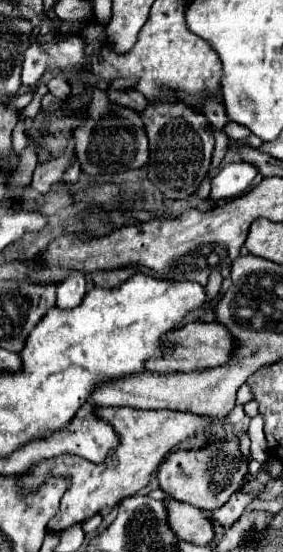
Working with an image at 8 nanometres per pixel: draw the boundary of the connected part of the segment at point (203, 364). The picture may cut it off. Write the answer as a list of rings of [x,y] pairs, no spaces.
[[[218,322],[186,324],[184,328],[166,334],[162,338],[162,344],[166,348],[164,356],[148,360],[146,370],[166,374],[166,372],[194,372],[194,370],[204,370],[204,368],[216,368],[220,364],[226,364],[226,360],[230,360],[230,354],[234,350],[234,340],[230,332]]]

